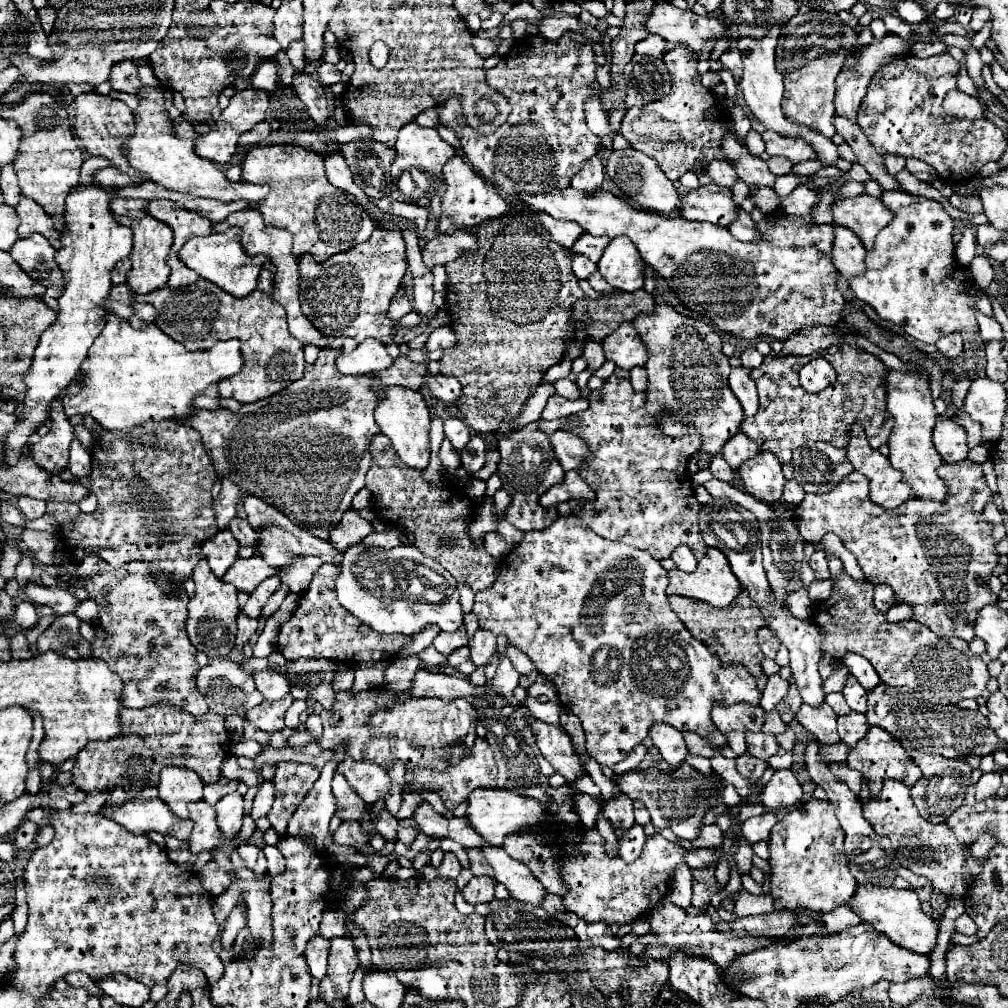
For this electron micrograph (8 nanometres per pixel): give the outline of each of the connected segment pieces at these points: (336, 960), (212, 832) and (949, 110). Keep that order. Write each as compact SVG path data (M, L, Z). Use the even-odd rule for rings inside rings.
M333 937L329 951L327 975L319 983L319 999L331 1005L337 999L345 999L349 993L349 981L359 967L357 949L347 937Z
M195 801L189 805L189 817L195 821L191 837L187 839L189 849L193 853L215 849L221 841L221 831L217 825L215 807L209 805L207 801Z
M958 89L951 90L943 99L943 111L947 115L955 115L959 119L987 119L983 103L975 97L971 97Z

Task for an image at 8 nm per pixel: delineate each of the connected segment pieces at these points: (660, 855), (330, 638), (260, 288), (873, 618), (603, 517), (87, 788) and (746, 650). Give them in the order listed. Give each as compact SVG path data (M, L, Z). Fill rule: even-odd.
M577 827L575 833L577 837L581 837L581 843L577 845L581 853L563 855L557 861L561 879L567 887L567 895L561 897L561 903L587 921L627 925L637 917L647 917L651 909L667 895L675 867L687 857L687 849L655 833L653 837L647 837L641 857L633 863L625 863L619 855L607 855L605 841L599 835L597 827Z
M323 563L311 579L309 589L299 597L299 605L289 621L285 621L279 629L277 649L285 659L299 659L299 657L325 657L335 661L385 661L393 659L399 649L409 643L409 637L401 633L383 635L373 631L371 627L363 625L355 615L341 609L335 597L335 573L339 571L337 565ZM359 651L371 651L371 655L355 655Z
M263 269L257 279L257 289L243 299L237 299L213 283L199 279L187 289L163 287L159 291L139 295L137 301L151 303L159 313L155 325L191 351L209 349L211 341L239 339L245 367L235 377L219 381L219 397L231 397L239 403L253 403L267 399L269 395L275 395L293 381L301 379L305 367L303 345L299 345L299 341L295 341L295 337L287 331L285 309L271 297L271 293L273 279L269 269Z
M841 575L833 581L831 597L813 605L811 617L823 631L823 653L835 659L841 659L847 651L863 655L889 687L907 685L923 693L933 705L949 705L985 693L989 671L983 659L969 651L965 641L937 637L937 633L917 621L889 623L885 615L873 607L873 585L869 581L855 581L849 575Z
M615 375L605 379L601 389L591 391L589 409L569 415L565 429L579 435L589 447L589 455L583 459L579 475L595 491L593 501L569 501L573 515L583 519L597 535L649 551L657 561L667 559L677 545L687 545L697 561L707 555L707 545L699 531L699 515L703 511L703 505L695 499L693 481L687 471L691 453L701 447L701 436L694 429L688 429L683 439L663 437L663 433L659 433L659 427L651 421L651 415L645 411L645 393L633 391L627 379L619 379Z
M159 703L143 709L125 707L121 709L119 717L123 725L123 733L119 737L113 737L107 743L91 743L75 759L75 767L71 769L73 783L87 795L101 795L133 781L157 785L161 769L169 765L187 767L199 773L205 783L221 777L221 763L231 749L231 741L227 729L223 727L221 715L209 711L203 717L195 717L175 709L173 705Z
M742 588L735 601L729 607L725 607L725 609L717 609L717 607L711 607L711 605L701 603L697 599L687 599L687 597L681 597L681 595L671 595L669 601L671 601L671 609L673 611L675 609L681 611L687 605L687 613L679 613L677 615L685 623L685 627L695 637L699 637L703 643L711 645L711 649L715 649L721 655L721 659L745 665L747 671L757 677L759 689L763 689L767 677L763 675L761 665L759 665L761 659L763 659L763 653L761 653L759 645L757 645L757 631L763 627L763 617L759 613L759 607L751 601L746 589Z

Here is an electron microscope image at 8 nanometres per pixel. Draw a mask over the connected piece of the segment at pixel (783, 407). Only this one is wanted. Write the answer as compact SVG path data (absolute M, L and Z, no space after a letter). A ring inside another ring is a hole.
M839 345L823 351L823 357L835 367L837 381L835 387L827 387L821 393L805 393L799 385L799 369L813 359L813 355L767 355L761 367L751 371L757 383L759 397L767 397L765 407L761 405L757 415L747 417L741 423L741 431L757 441L761 451L773 453L779 463L791 463L791 455L797 447L809 441L827 441L837 447L845 447L849 441L849 427L859 423L873 449L883 445L891 431L893 419L887 415L887 373L889 369L875 355L853 349L849 345Z

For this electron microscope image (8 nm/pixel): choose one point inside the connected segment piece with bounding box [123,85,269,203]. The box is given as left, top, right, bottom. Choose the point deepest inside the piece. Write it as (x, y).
(154, 149)

